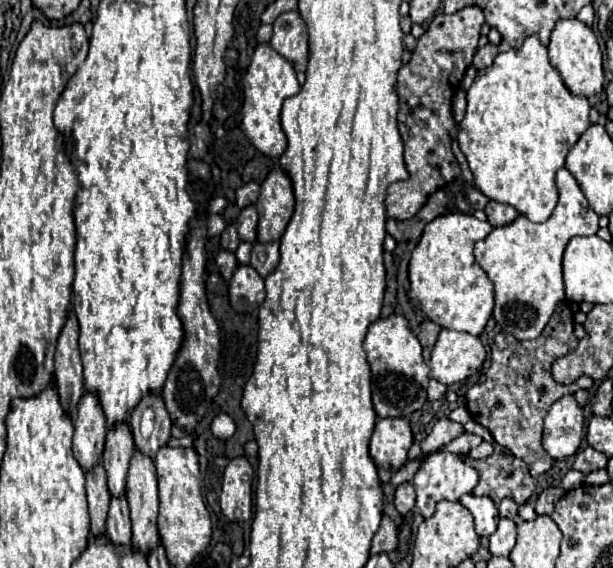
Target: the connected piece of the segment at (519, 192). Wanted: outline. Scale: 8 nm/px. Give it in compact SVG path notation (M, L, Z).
M529 36L517 52L509 50L497 54L489 68L477 72L471 88L467 90L467 112L459 122L457 132L459 148L469 162L475 188L489 200L511 204L531 222L545 222L559 198L555 174L565 166L565 156L571 146L589 128L589 110L591 106L585 96L573 96L565 88L559 72L549 64L547 48L541 46L537 36Z

